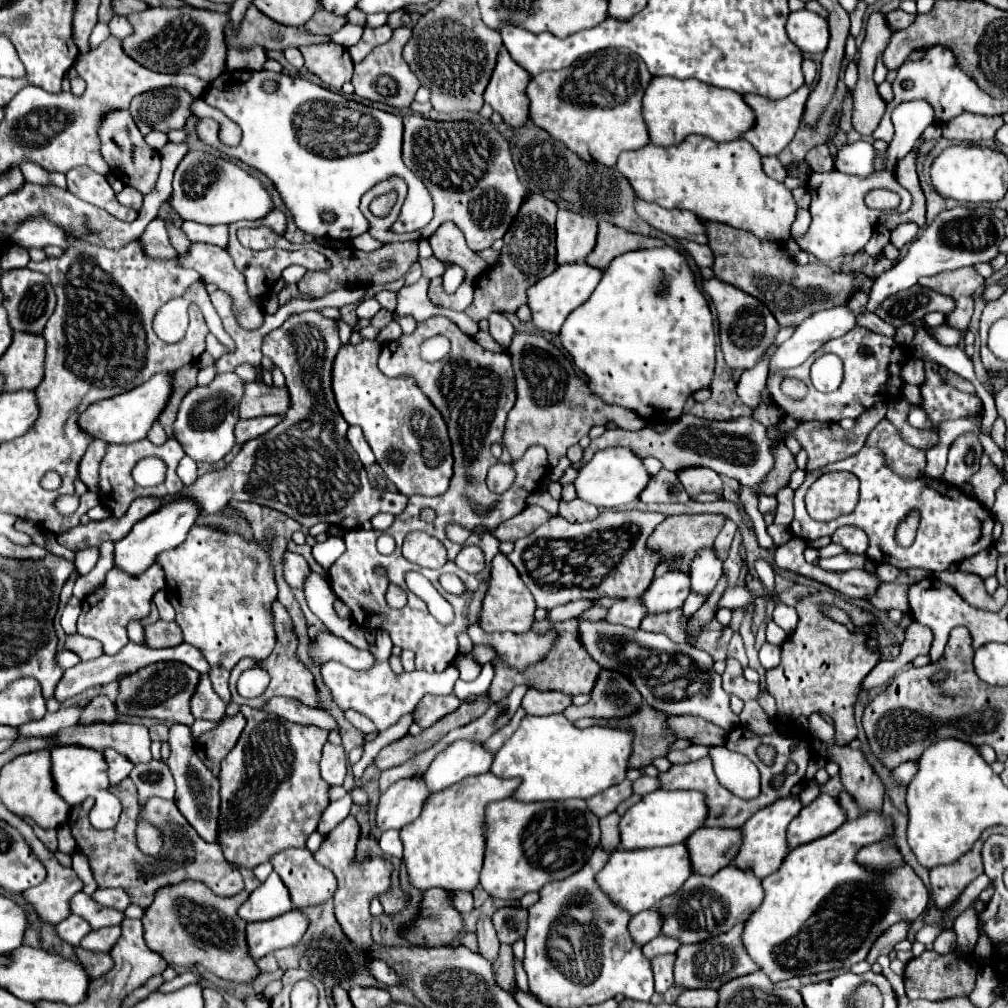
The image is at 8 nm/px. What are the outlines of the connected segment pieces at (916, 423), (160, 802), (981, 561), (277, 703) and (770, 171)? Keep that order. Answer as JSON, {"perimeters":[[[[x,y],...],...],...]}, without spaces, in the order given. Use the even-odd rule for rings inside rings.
{"perimeters":[[[[912,407],[908,421],[910,421],[910,425],[912,425],[912,427],[924,429],[924,427],[928,427],[928,425],[930,425],[930,423],[928,423],[924,417],[926,417],[926,415],[924,415],[924,411],[922,411],[922,409],[914,409],[914,407]]],[[[124,779],[122,783],[114,785],[110,791],[122,801],[122,815],[114,829],[100,831],[90,825],[88,811],[94,805],[94,799],[86,799],[84,803],[74,805],[70,809],[70,817],[68,817],[72,837],[76,839],[76,849],[88,857],[94,879],[100,889],[122,887],[128,893],[128,897],[132,899],[132,903],[142,909],[146,909],[152,903],[156,889],[166,887],[166,885],[176,885],[184,879],[202,881],[220,897],[234,897],[236,893],[240,893],[244,889],[240,871],[234,865],[226,863],[220,845],[204,843],[204,839],[200,839],[200,835],[196,835],[196,831],[192,831],[192,827],[188,827],[188,821],[182,817],[182,813],[178,811],[174,801],[152,797],[144,803],[144,807],[140,807],[136,785],[130,779]],[[140,817],[150,821],[154,827],[158,825],[162,831],[164,843],[156,857],[144,855],[138,849],[136,825],[138,825]]],[[[988,547],[976,553],[972,559],[966,559],[966,571],[976,573],[982,579],[986,579],[996,573],[996,557],[998,557],[998,551],[994,547]]],[[[276,697],[276,699],[268,699],[264,705],[262,705],[262,711],[268,711],[268,713],[274,713],[274,715],[280,715],[282,719],[288,719],[288,721],[294,721],[294,723],[302,723],[302,725],[318,725],[322,729],[338,729],[334,719],[324,713],[322,709],[312,709],[312,707],[304,707],[304,703],[300,703],[298,699],[284,699],[284,697]]],[[[766,157],[762,165],[764,165],[764,171],[766,171],[766,175],[770,175],[772,179],[776,179],[776,181],[784,183],[784,179],[786,179],[786,171],[784,171],[782,163],[780,163],[776,157]]]]}

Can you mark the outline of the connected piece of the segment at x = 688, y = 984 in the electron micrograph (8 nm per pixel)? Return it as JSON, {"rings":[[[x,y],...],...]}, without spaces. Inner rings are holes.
{"rings":[[[738,923],[732,927],[732,931],[718,935],[716,939],[706,939],[704,943],[694,943],[694,945],[682,945],[676,951],[676,963],[674,963],[674,983],[680,985],[682,989],[704,989],[708,983],[720,983],[724,985],[726,981],[748,975],[758,969],[758,965],[746,955],[742,947],[742,929],[744,925]]]}

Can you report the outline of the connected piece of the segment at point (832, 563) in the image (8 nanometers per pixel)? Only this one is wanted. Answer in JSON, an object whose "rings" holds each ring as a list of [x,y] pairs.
{"rings":[[[842,553],[830,559],[820,559],[818,565],[826,571],[848,571],[848,569],[864,569],[866,565],[866,555],[852,555],[852,553]]]}

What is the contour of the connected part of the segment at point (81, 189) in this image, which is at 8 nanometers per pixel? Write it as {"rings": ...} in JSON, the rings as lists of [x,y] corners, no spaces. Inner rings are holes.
{"rings":[[[76,167],[66,173],[68,177],[68,191],[80,199],[88,199],[88,203],[108,211],[110,215],[122,221],[134,221],[138,213],[130,207],[124,207],[116,201],[112,187],[106,183],[104,175],[94,173],[88,167]]]}

